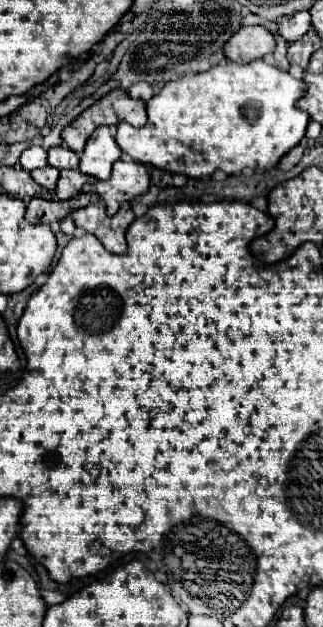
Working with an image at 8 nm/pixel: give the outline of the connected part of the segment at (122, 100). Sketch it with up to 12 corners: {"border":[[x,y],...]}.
{"border":[[116,88],[114,124],[120,120],[144,126],[146,104]]}

